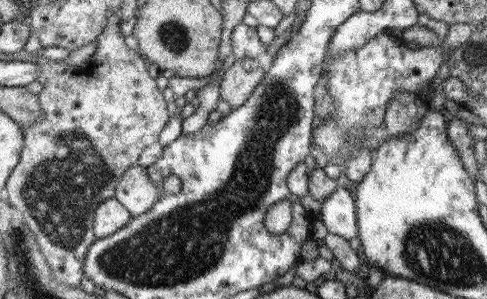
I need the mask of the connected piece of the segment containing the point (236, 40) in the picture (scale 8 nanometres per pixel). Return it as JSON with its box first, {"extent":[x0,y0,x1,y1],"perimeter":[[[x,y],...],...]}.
{"extent":[231,23,272,68],"perimeter":[[[240,23],[231,34],[231,43],[234,58],[236,60],[244,58],[253,58],[259,60],[267,68],[271,65],[272,60],[268,55],[268,45],[262,44],[256,27],[250,27]]]}

